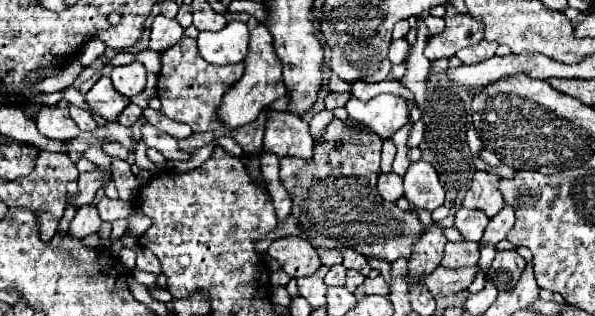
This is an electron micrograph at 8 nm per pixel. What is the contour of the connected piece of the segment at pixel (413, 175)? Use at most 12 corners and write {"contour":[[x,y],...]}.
{"contour":[[426,161],[410,163],[404,197],[416,209],[434,211],[444,187]]}

